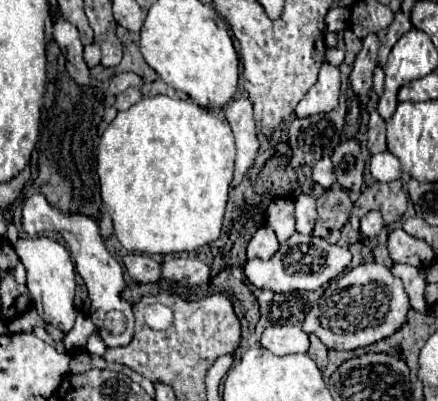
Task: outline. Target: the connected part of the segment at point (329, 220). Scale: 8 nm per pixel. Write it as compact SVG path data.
M332 185L318 199L318 221L312 235L322 239L330 239L332 235L336 235L348 221L350 209L352 209L352 199L348 191L344 191L340 185Z

